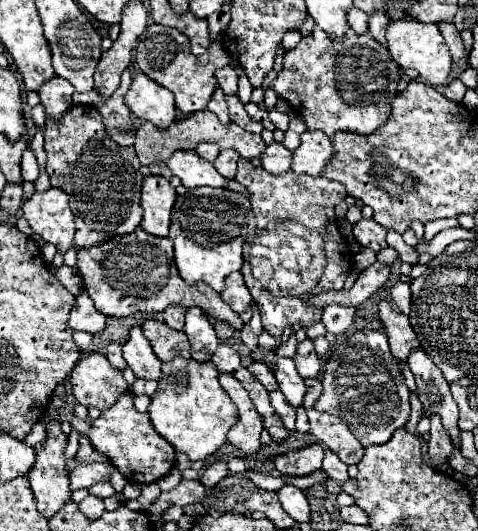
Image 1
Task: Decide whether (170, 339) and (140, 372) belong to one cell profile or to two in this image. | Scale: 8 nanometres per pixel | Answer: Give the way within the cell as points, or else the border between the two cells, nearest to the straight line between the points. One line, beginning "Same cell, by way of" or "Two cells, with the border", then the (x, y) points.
Two cells, with the border (142, 327), (143, 334), (147, 337), (147, 340), (149, 340), (153, 352), (155, 352), (157, 358), (159, 358), (159, 360), (161, 360), (162, 363)

